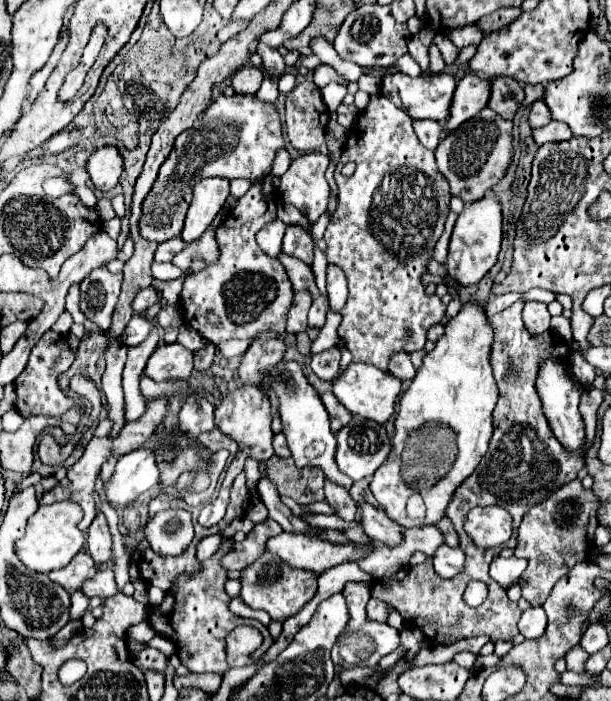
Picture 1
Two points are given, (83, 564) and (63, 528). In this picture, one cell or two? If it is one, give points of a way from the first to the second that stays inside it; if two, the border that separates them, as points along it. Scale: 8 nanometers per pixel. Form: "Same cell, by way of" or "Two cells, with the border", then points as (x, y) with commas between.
Two cells, with the border (49, 575), (50, 572), (67, 566), (72, 561), (72, 558), (83, 550)

